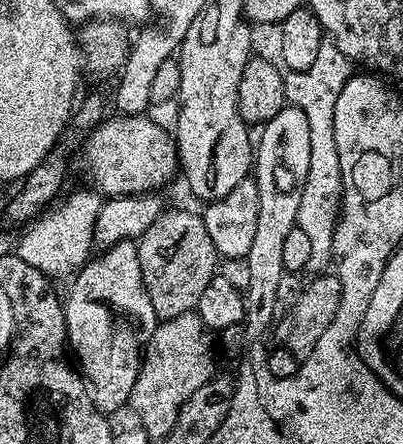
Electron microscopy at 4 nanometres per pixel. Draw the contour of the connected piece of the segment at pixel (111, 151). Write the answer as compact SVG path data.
M114 115L115 117L108 116L106 119L99 122L98 125L90 132L86 134L87 142L83 145L83 165L85 168L87 168L87 173L89 176L91 176L90 184L94 186L96 190L104 198L108 197L131 197L134 193L154 193L156 191L162 190L162 185L167 185L170 183L171 180L174 179L174 177L177 177L177 174L180 172L181 164L179 161L179 151L177 148L177 142L172 136L170 132L167 133L165 130L162 129L161 126L158 125L157 122L154 121L153 118L151 118L151 115Z

